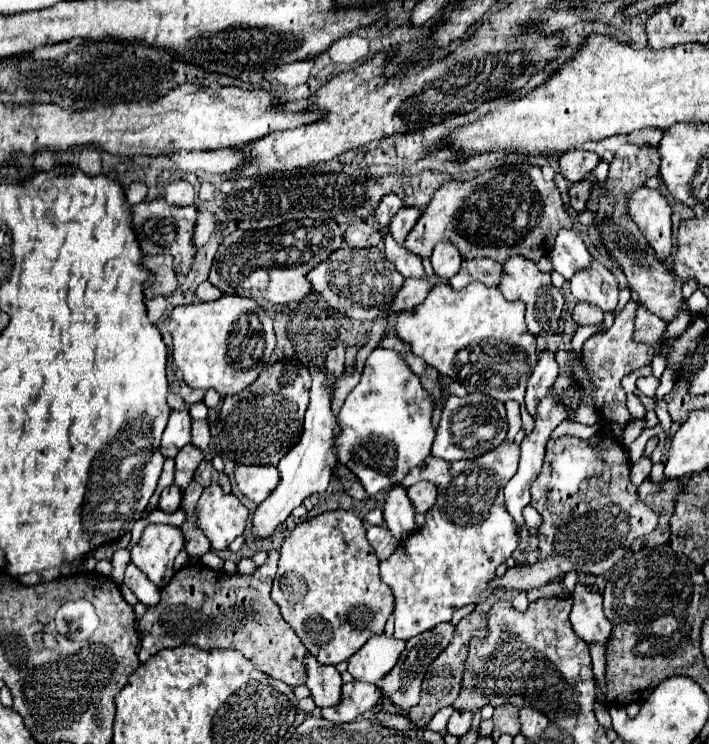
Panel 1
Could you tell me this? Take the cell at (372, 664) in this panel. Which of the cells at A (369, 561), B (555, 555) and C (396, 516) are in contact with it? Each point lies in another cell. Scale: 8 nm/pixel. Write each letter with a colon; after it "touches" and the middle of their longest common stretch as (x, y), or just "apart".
A: touches (364, 643)
B: apart
C: apart

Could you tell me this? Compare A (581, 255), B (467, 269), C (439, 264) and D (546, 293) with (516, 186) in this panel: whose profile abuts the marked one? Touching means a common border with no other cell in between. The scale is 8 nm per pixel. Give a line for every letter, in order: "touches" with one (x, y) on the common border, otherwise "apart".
A: touches (556, 235)
B: touches (484, 257)
C: touches (451, 243)
D: touches (519, 255)

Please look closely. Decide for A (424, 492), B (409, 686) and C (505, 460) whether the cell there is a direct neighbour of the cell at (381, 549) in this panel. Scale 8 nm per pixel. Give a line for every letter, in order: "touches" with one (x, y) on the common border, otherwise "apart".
A: apart
B: apart
C: touches (391, 554)

